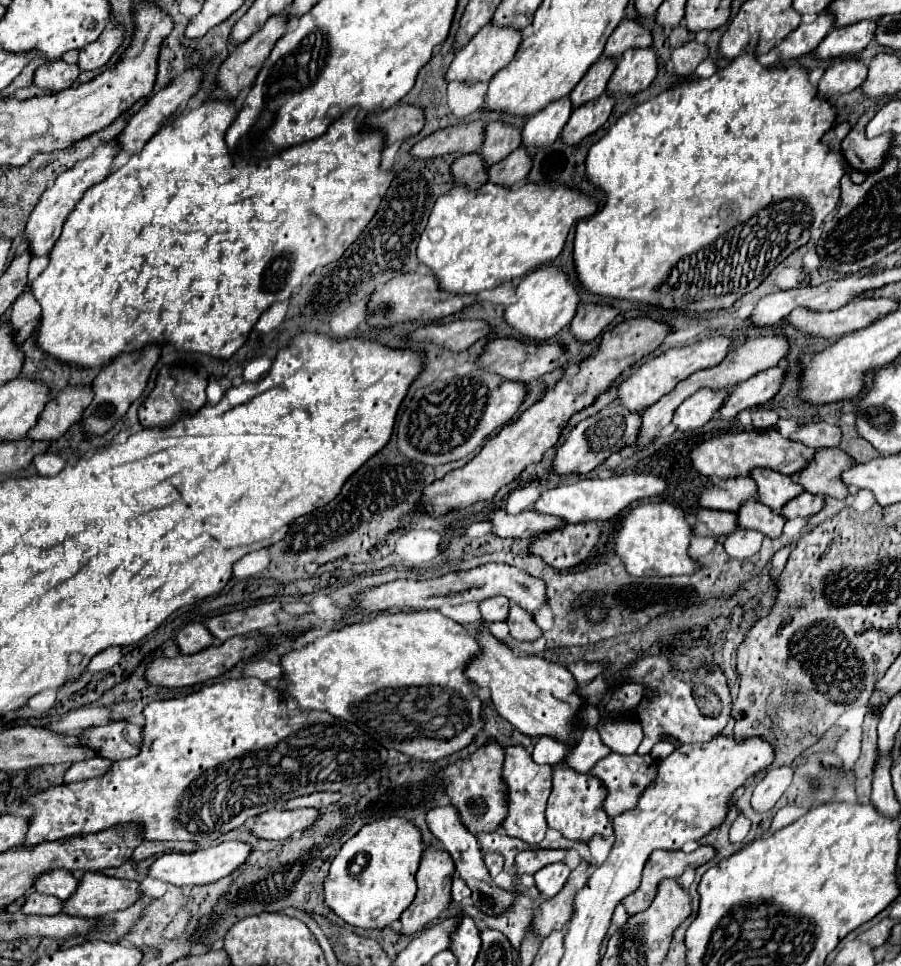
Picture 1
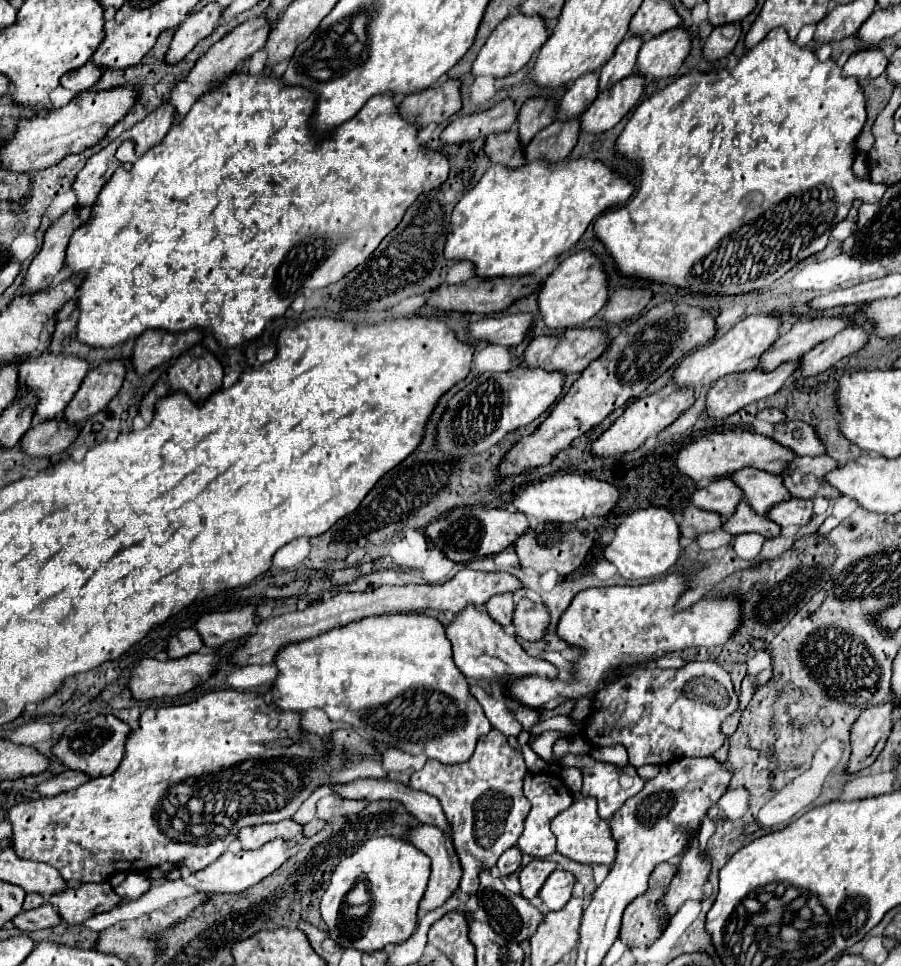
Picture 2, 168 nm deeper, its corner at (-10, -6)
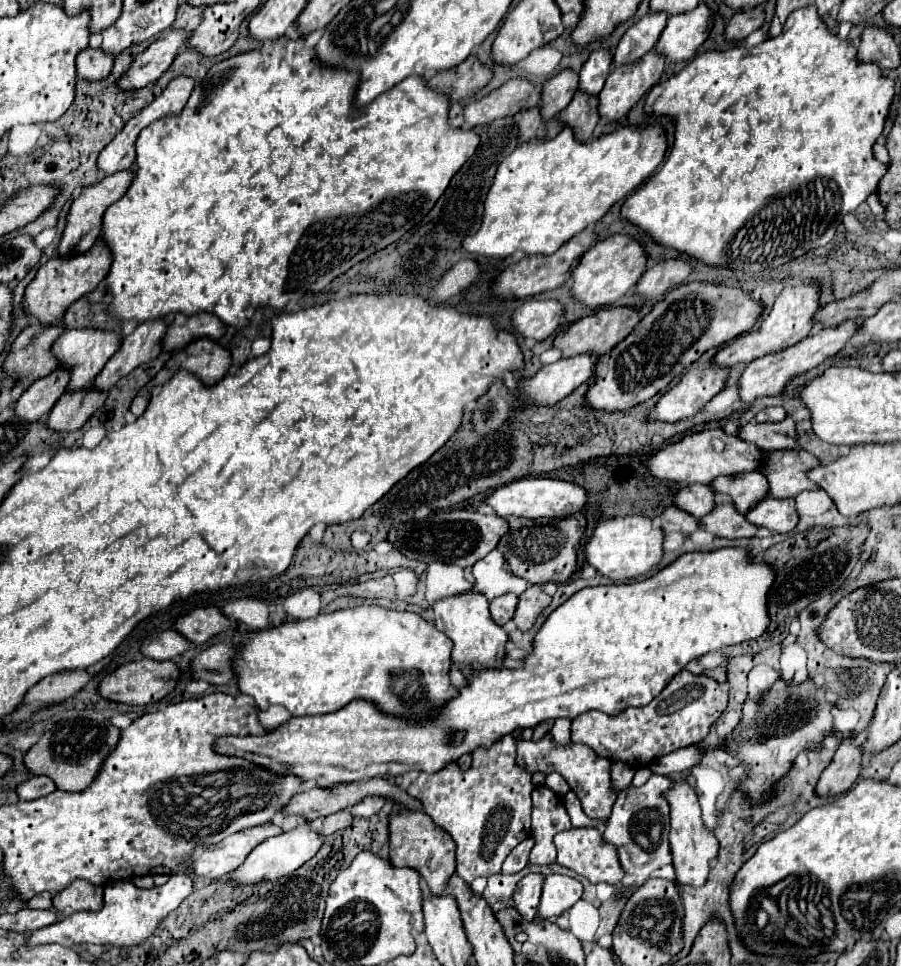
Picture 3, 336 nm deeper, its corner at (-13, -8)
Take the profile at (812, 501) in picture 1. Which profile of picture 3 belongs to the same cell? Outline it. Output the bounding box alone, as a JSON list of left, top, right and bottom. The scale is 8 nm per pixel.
[746,498,800,532]

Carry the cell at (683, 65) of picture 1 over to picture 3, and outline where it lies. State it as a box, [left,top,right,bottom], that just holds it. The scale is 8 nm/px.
[726,8,764,42]

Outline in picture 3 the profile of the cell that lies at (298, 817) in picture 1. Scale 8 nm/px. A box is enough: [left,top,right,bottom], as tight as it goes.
[194,826,284,878]

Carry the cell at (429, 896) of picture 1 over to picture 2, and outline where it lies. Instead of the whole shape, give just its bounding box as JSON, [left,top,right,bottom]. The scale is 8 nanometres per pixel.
[409,824,461,910]

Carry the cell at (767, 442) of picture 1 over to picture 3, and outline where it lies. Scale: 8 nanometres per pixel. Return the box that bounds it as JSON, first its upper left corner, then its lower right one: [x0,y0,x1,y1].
[650,428,764,484]

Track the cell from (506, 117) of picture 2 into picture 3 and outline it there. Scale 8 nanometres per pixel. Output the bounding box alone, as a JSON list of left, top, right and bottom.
[464,78,540,128]

